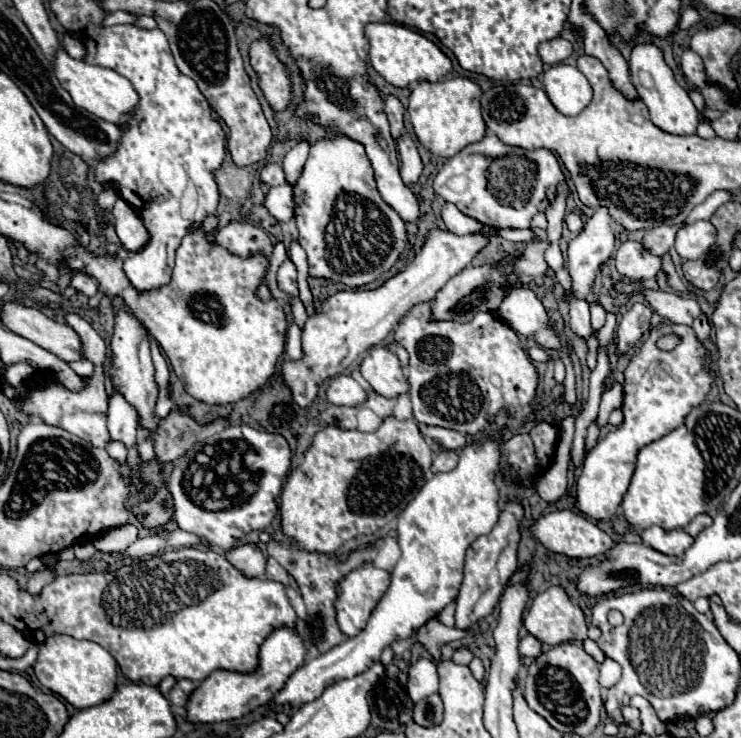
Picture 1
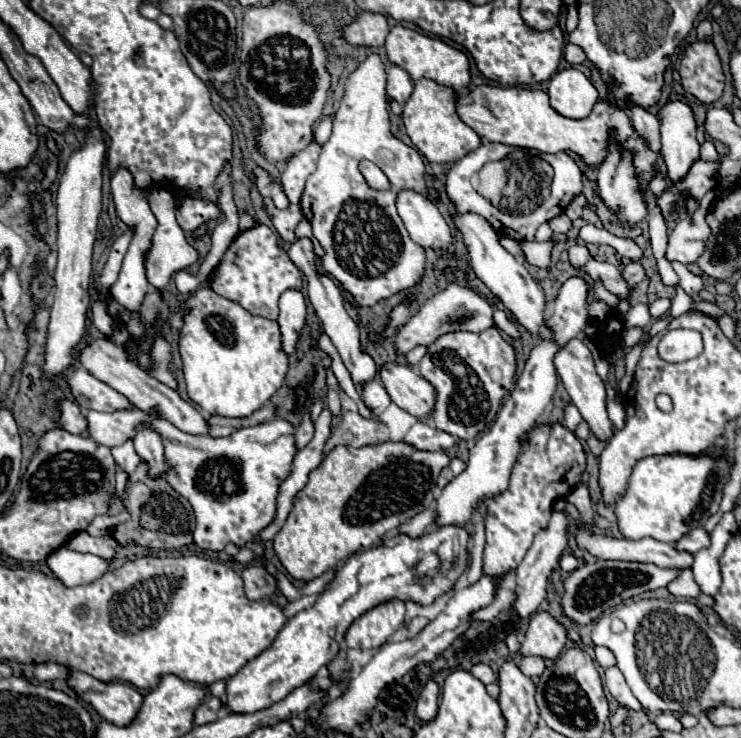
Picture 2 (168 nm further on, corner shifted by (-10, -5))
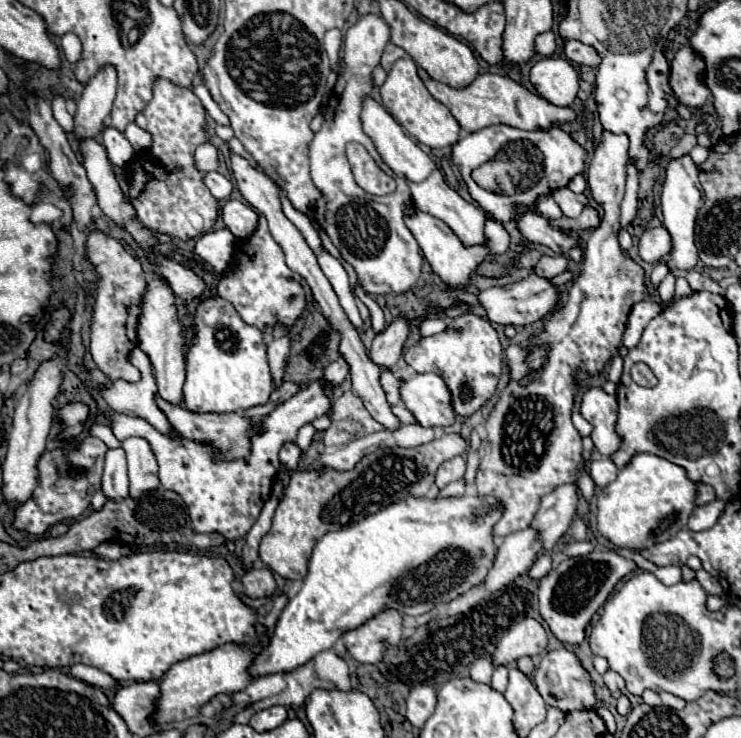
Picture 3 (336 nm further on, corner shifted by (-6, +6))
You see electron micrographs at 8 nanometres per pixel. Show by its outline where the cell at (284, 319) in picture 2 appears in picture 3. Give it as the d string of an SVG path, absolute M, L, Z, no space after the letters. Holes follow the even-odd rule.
M276 325L274 333L272 333L272 341L268 341L268 347L266 347L274 389L278 389L278 385L282 385L284 367L286 367L286 361L288 361L288 351L290 351L288 331L282 325Z

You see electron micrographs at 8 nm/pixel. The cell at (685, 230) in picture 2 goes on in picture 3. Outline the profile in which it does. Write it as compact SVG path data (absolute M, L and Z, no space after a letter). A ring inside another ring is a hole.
M664 227L646 229L638 239L638 253L648 263L658 263L670 251L672 251L672 239Z

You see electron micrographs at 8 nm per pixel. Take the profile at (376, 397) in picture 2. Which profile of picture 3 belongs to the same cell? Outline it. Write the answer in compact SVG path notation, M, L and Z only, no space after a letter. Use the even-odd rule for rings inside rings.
M382 371L382 387L386 391L386 397L392 405L398 405L402 399L400 399L400 379L394 377L390 371Z

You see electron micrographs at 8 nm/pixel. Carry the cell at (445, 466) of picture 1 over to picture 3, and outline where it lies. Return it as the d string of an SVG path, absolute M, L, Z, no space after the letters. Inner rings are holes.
M454 457L450 461L444 461L440 467L438 467L438 473L436 473L436 485L438 489L446 487L448 483L452 481L458 481L464 477L464 471L466 471L466 461L464 457Z

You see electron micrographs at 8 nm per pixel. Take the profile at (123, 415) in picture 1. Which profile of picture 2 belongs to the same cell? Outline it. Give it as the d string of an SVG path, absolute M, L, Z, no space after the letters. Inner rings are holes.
M126 440L122 446L116 446L116 448L112 450L112 456L114 456L116 464L118 464L120 468L124 468L128 474L132 474L132 472L136 470L136 466L142 462L142 458L134 452L132 440Z

